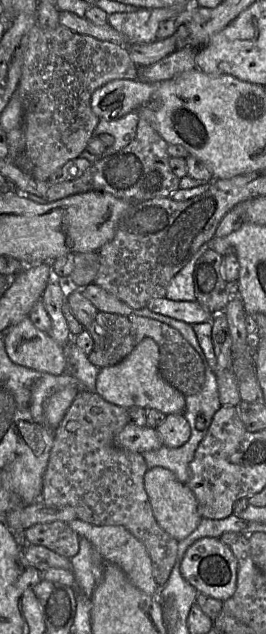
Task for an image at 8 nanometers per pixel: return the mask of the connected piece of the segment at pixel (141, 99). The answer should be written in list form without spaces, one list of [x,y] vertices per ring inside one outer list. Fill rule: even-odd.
[[[139,79],[112,80],[93,92],[91,108],[99,119],[116,120],[147,104],[153,92],[153,84]]]

